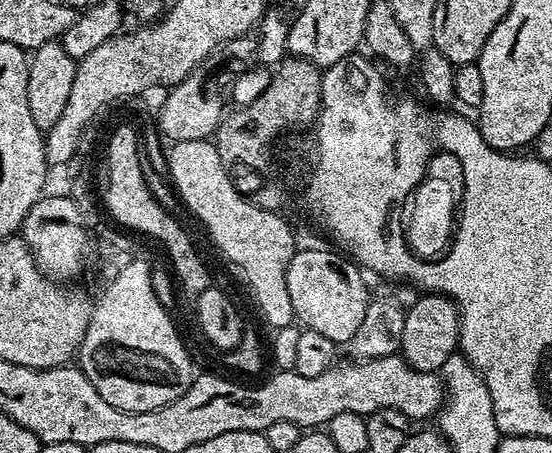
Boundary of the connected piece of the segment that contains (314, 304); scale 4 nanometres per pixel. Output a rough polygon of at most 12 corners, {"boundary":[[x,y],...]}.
{"boundary":[[297,248],[296,321],[348,343],[370,294],[343,252]]}

